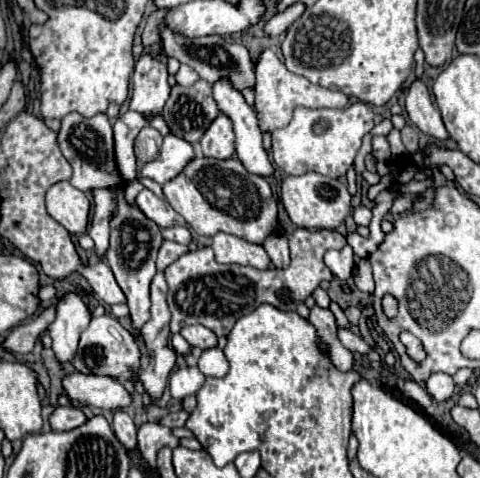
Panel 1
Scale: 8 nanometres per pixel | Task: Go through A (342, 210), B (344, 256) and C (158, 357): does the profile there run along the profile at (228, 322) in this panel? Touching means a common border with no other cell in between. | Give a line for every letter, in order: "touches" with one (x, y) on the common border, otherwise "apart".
A: touches (315, 229)
B: touches (325, 263)
C: touches (167, 302)

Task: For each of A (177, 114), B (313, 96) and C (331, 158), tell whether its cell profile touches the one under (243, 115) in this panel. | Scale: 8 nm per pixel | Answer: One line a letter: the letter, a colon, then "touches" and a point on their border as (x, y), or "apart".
A: touches (215, 99)
B: touches (258, 121)
C: touches (272, 160)

